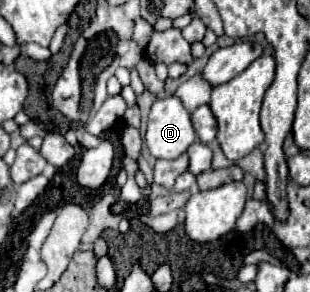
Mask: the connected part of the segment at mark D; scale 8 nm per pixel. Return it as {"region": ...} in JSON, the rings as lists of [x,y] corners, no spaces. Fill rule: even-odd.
{"region":[[[177,96],[159,98],[153,104],[145,142],[155,158],[169,160],[179,158],[193,142],[197,142],[191,114],[185,110]]]}

